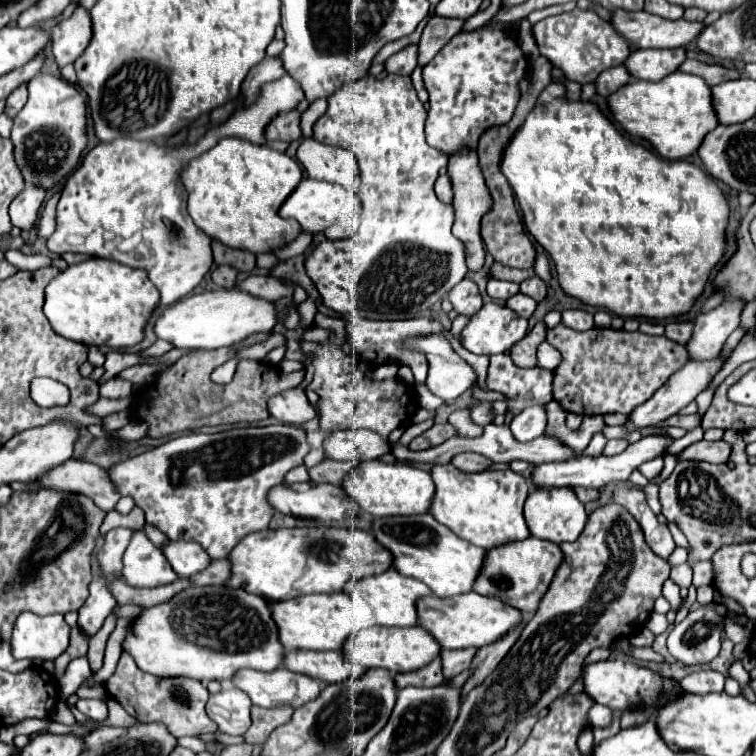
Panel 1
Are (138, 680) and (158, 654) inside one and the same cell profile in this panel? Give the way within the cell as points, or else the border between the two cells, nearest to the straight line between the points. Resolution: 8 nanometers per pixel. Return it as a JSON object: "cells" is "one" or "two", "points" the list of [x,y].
{"cells":"two","points":[[124,650],[130,653],[137,662],[137,665],[147,673],[152,673],[160,678],[190,677],[206,684]]}

